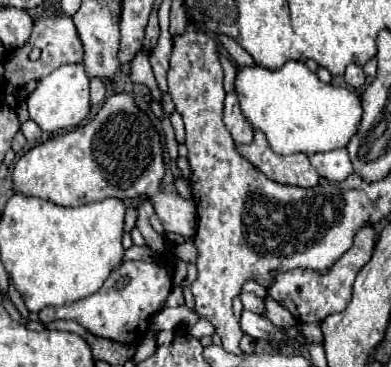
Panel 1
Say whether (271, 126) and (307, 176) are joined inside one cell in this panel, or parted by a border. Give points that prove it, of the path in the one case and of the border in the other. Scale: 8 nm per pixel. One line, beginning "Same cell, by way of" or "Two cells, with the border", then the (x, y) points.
Two cells, with the border (254, 131), (263, 132), (267, 137), (271, 150), (277, 154), (303, 153), (308, 155)

